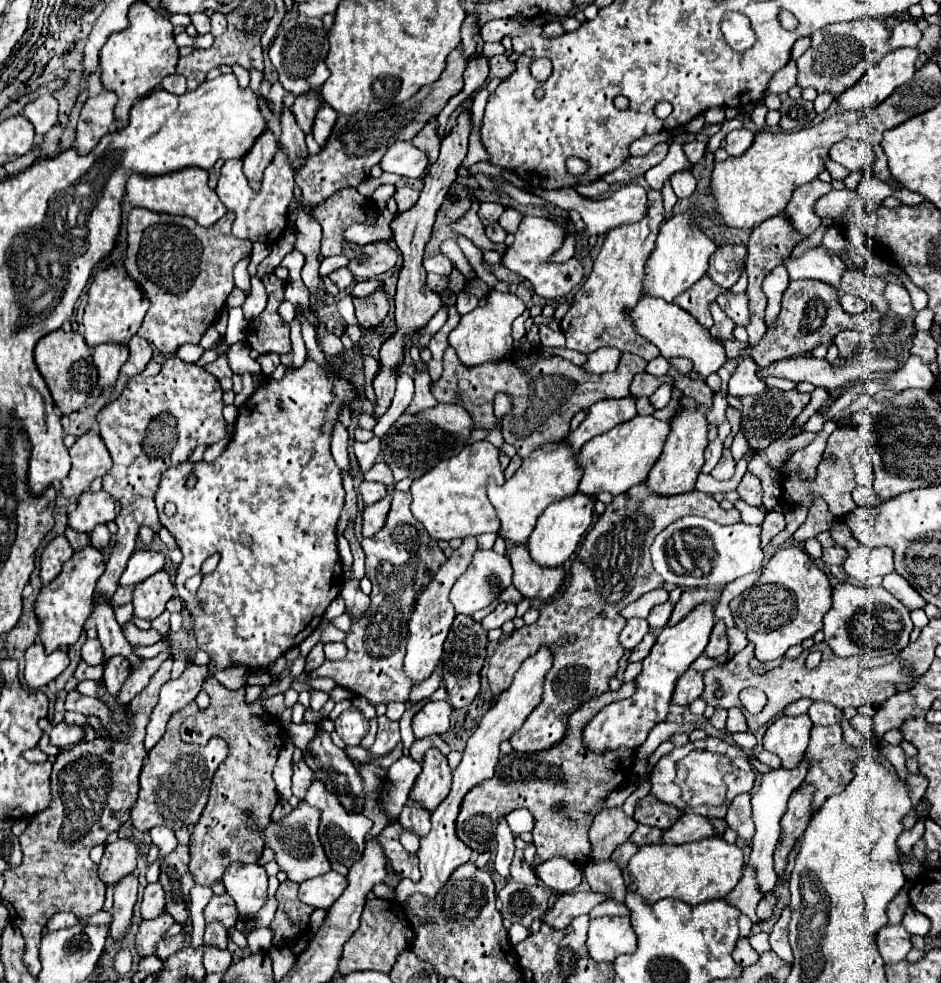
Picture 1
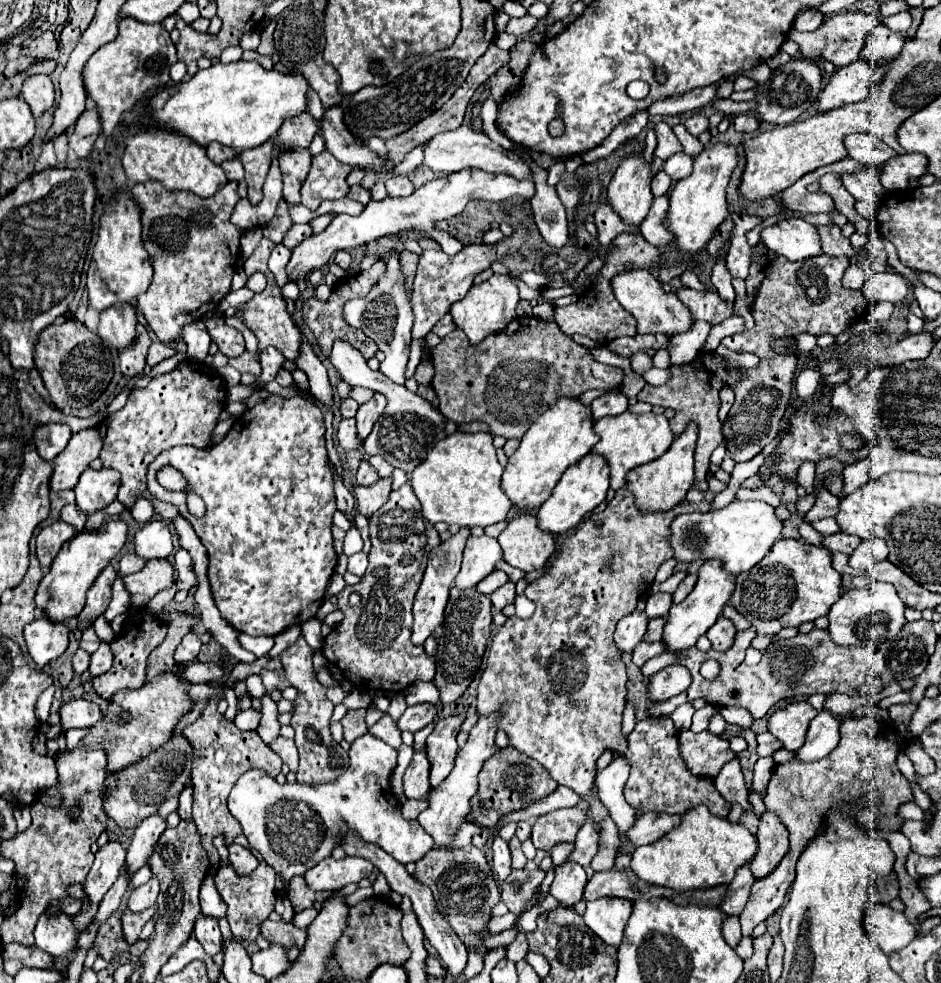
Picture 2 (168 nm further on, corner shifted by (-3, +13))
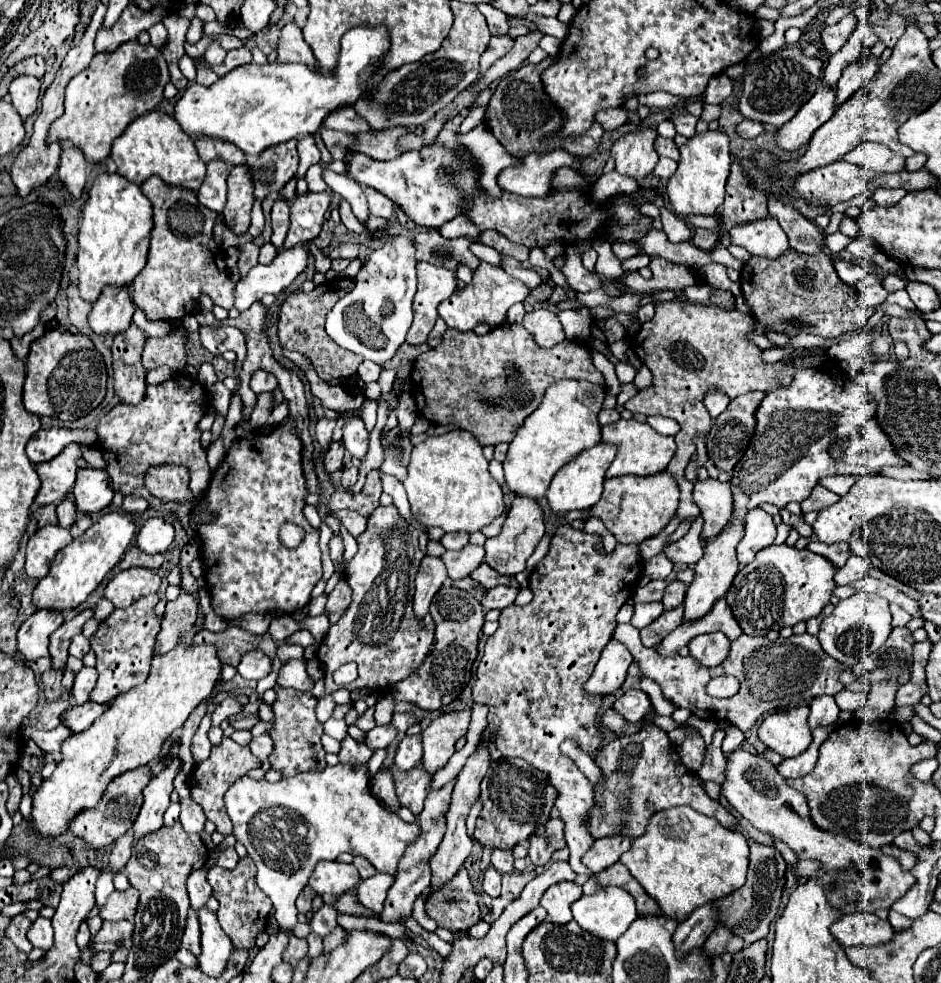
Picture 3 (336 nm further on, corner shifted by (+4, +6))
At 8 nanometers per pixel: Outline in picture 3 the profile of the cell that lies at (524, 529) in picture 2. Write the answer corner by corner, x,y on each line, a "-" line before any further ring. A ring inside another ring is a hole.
515,497
511,511
507,513
507,519
503,523
501,533
497,537
485,541
485,551
487,551
485,561
501,575
517,575
517,573
525,571
525,563
531,557
531,553
535,551
535,547
537,547
537,543
541,541
543,535
545,535
543,511
537,505
537,501

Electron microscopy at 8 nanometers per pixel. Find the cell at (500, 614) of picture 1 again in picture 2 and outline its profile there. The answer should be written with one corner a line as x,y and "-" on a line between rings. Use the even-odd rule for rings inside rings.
506,582
506,584
500,586
498,590
494,590
494,592
490,594
494,612
500,612
506,604
512,604
514,598
516,598
516,584
514,584
514,582

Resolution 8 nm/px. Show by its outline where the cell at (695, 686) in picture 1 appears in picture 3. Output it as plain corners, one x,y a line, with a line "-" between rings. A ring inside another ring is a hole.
629,689
629,691
625,691
625,695
623,697
619,697
617,701
615,701
615,705
613,705
627,721
631,721
631,723
637,723
637,721
641,721
649,711
651,711
651,699
649,699
649,695
645,693
645,691
641,691
641,689

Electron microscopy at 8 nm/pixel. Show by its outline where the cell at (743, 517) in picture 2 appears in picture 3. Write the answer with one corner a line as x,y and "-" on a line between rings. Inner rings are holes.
759,507
747,511
743,525
745,525
745,533
737,545
739,567
749,565
755,559
757,551
761,551
763,547
769,547
777,535
771,515

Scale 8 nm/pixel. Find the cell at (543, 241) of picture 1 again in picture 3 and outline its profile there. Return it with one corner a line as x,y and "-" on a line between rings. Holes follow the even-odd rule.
417,261
417,293
413,301
413,325
407,333
407,343
421,345
427,341
435,321
437,307
441,301
449,299
457,291
457,271
447,267
437,267
427,261

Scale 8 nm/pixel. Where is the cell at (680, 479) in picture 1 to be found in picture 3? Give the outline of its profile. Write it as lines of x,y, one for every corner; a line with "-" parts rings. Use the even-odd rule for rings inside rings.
661,471
659,475
627,475
627,477
613,477
605,479
605,489
597,505
593,505
591,515
597,515
605,527
615,535
619,543
641,543
653,535
657,535
669,519
677,511
679,503
679,487
669,471

